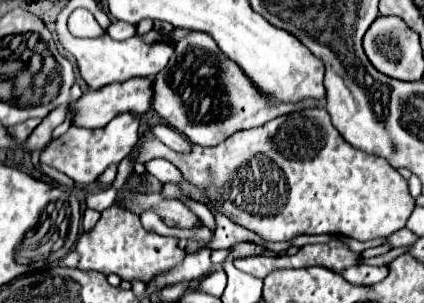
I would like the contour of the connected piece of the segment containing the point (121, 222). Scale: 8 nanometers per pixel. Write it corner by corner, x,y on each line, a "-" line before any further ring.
108,207
106,211
102,211
94,229
78,239
76,251
80,253
78,269
100,271
104,275
116,273
120,279
140,279
144,283
158,273
170,271
186,255
182,249
178,249
178,239
146,231
138,215
116,207

